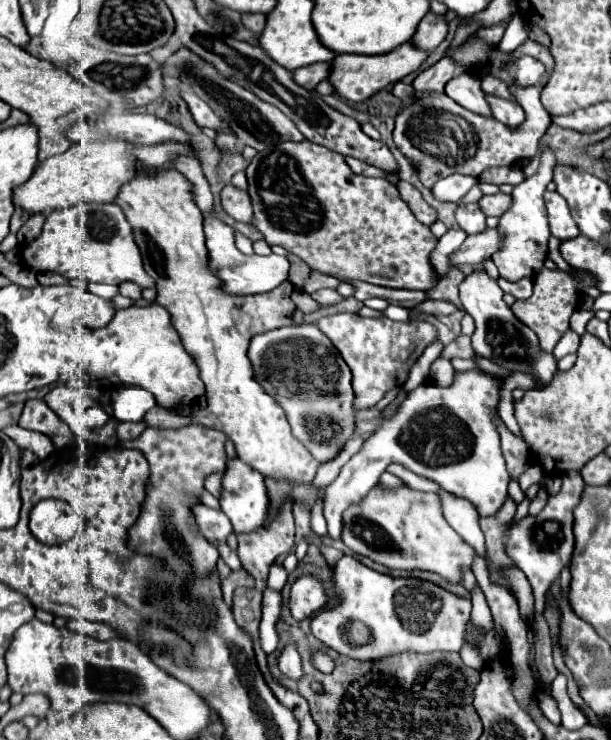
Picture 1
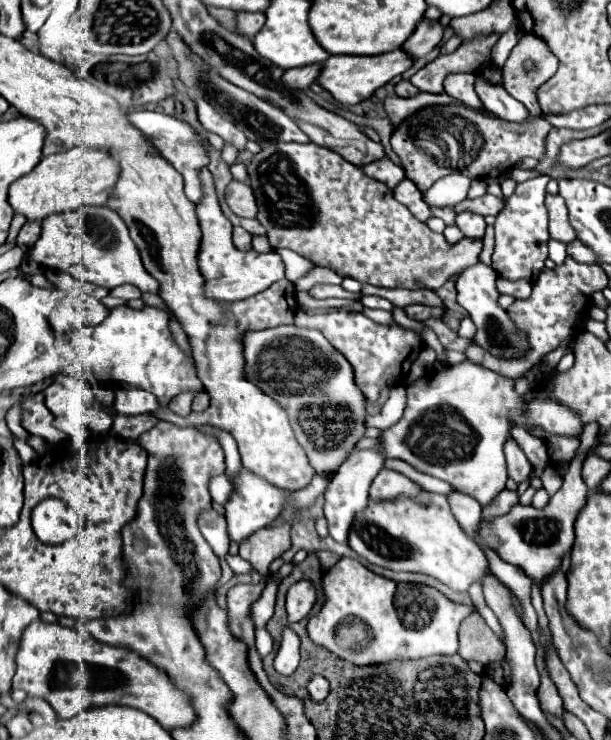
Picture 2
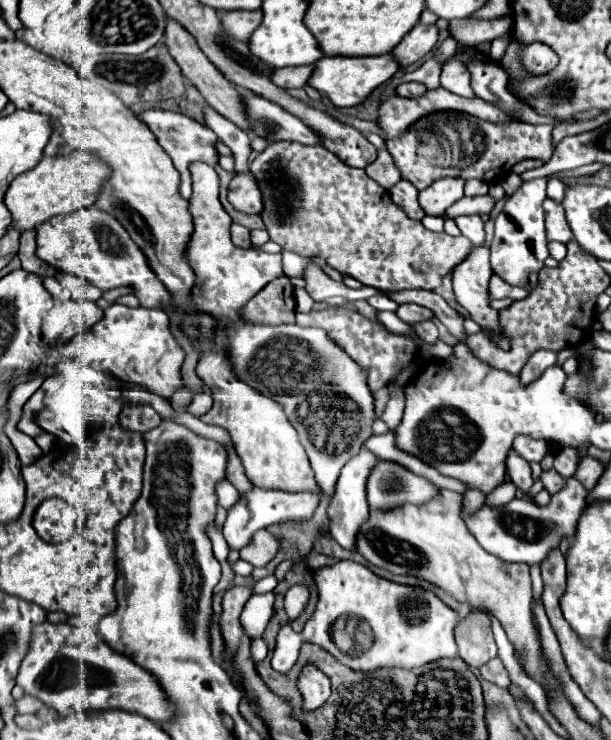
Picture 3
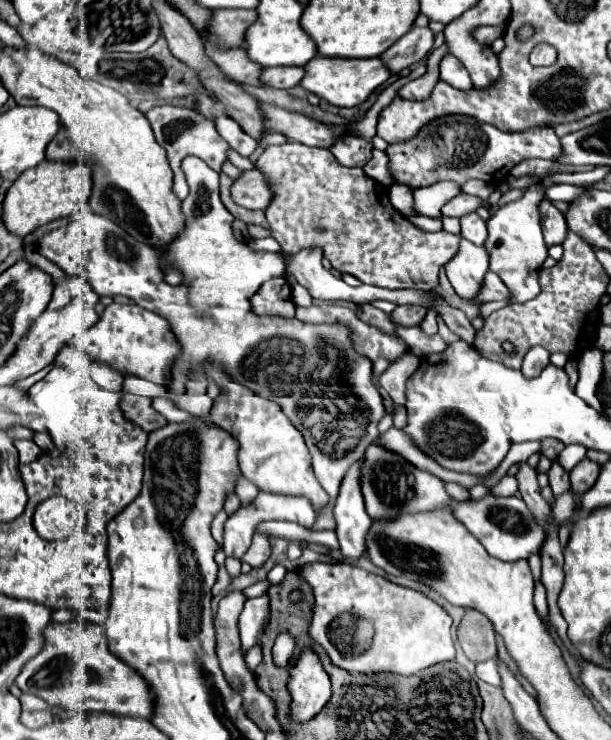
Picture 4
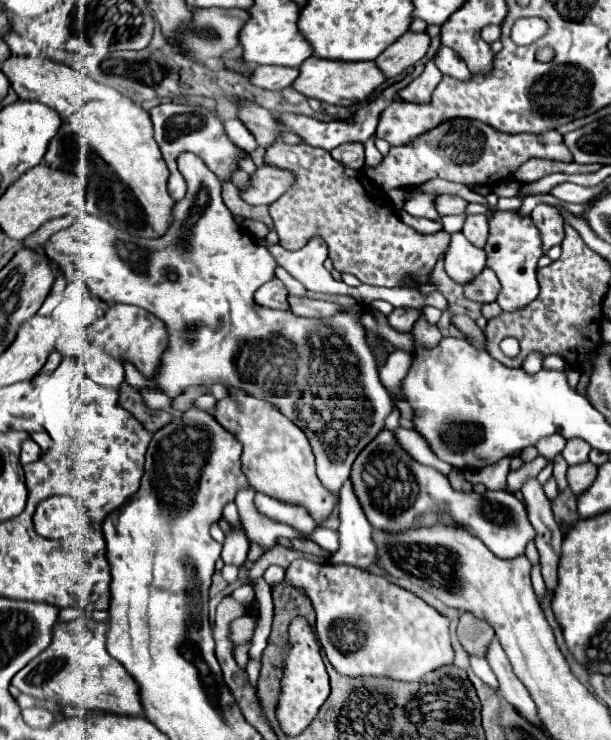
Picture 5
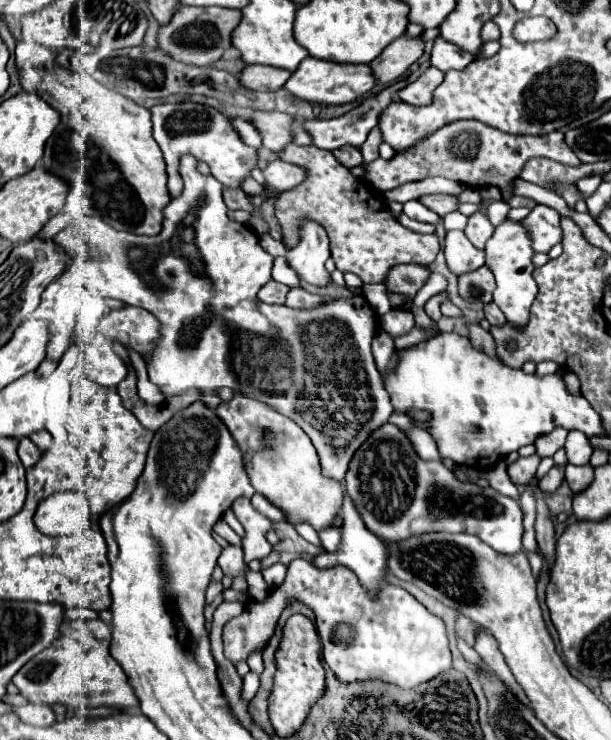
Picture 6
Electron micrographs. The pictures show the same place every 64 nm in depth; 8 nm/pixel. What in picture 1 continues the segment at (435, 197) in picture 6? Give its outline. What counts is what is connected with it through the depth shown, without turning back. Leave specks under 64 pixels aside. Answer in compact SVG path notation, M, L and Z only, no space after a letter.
M498 192L494 196L482 196L482 200L480 200L482 212L486 216L498 216L498 218L510 208L510 204L512 204L512 196L502 194L502 192Z

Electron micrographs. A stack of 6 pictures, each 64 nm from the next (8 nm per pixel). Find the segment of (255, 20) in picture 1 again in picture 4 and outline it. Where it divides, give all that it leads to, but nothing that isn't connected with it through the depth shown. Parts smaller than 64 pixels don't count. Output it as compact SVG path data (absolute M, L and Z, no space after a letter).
M214 10L212 36L216 36L216 40L224 40L228 48L244 44L244 34L256 18L256 10Z

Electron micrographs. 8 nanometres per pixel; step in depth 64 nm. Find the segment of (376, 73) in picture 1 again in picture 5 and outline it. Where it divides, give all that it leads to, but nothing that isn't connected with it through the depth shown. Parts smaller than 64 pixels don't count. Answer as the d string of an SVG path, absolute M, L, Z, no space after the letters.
M308 58L300 66L300 76L296 78L296 88L308 98L316 98L320 102L336 104L336 106L352 106L356 102L364 102L380 84L384 84L386 76L376 66L376 62L344 62L344 60L322 60L322 58Z

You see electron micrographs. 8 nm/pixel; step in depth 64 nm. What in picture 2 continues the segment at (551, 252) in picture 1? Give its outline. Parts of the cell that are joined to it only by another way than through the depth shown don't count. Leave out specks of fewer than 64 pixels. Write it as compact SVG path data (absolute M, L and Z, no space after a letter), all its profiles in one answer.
M557 240L548 241L548 258L554 260L556 266L562 266L566 260L566 246Z

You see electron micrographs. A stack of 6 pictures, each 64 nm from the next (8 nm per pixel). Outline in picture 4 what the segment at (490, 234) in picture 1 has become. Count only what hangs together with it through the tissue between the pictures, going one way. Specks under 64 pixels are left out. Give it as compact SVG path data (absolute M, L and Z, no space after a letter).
M286 142L280 146L268 146L262 156L254 164L260 170L272 190L270 206L266 208L266 220L270 224L270 232L262 226L248 226L252 238L272 236L282 246L282 252L296 254L304 248L320 248L324 258L330 260L332 268L342 274L352 274L364 284L380 284L380 288L400 290L434 290L438 286L438 272L448 264L460 246L460 236L440 232L424 232L414 226L406 216L402 216L388 200L388 190L376 184L376 180L368 178L362 168L346 168L338 164L326 148L310 148L300 142Z

